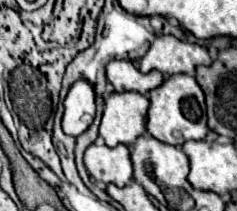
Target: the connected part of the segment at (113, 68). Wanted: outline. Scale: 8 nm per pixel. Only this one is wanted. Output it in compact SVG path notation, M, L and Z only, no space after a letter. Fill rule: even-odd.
M112 60L106 66L106 78L114 86L116 92L140 92L148 94L156 86L164 82L164 74L158 70L152 70L148 74L142 74L130 60Z

